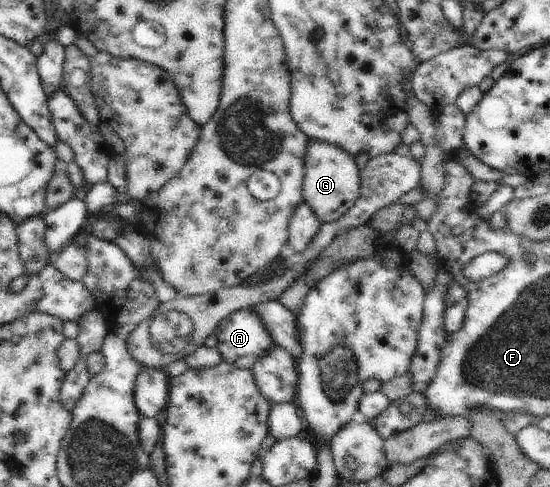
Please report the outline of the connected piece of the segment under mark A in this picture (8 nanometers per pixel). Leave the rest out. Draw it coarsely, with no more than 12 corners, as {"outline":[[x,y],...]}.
{"outline":[[253,308],[214,330],[224,361],[251,369],[275,345]]}

